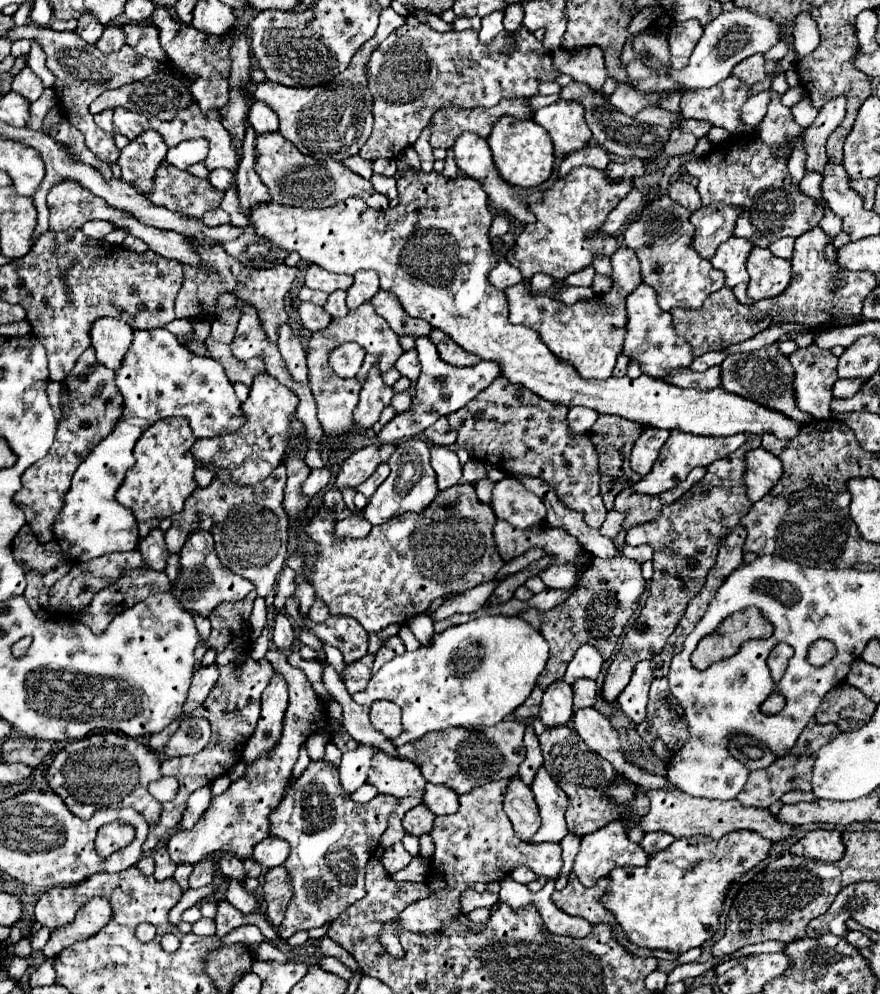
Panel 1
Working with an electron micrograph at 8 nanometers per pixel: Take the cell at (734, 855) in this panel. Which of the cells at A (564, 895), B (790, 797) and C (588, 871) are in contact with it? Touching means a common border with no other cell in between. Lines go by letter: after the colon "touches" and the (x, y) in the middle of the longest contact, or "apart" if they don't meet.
A: touches (605, 906)
B: apart
C: touches (630, 865)

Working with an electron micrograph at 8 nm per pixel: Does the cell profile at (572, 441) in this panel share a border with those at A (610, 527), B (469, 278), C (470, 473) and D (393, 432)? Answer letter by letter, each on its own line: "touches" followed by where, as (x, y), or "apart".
A: touches (604, 519)
B: touches (535, 392)
C: touches (478, 460)
D: touches (475, 396)

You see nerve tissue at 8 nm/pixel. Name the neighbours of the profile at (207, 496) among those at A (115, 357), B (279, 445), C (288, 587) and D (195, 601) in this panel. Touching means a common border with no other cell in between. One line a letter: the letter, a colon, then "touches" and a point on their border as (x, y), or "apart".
A: apart
B: touches (245, 484)
C: touches (277, 578)
D: touches (217, 555)

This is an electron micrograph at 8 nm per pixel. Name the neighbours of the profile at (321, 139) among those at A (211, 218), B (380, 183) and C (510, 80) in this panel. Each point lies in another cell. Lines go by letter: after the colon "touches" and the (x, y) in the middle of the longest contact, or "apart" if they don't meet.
A: apart
B: apart
C: touches (368, 83)

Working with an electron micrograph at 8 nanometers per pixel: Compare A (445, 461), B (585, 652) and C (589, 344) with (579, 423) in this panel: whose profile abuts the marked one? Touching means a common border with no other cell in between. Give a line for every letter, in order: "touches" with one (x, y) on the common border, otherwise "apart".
A: apart
B: apart
C: apart

